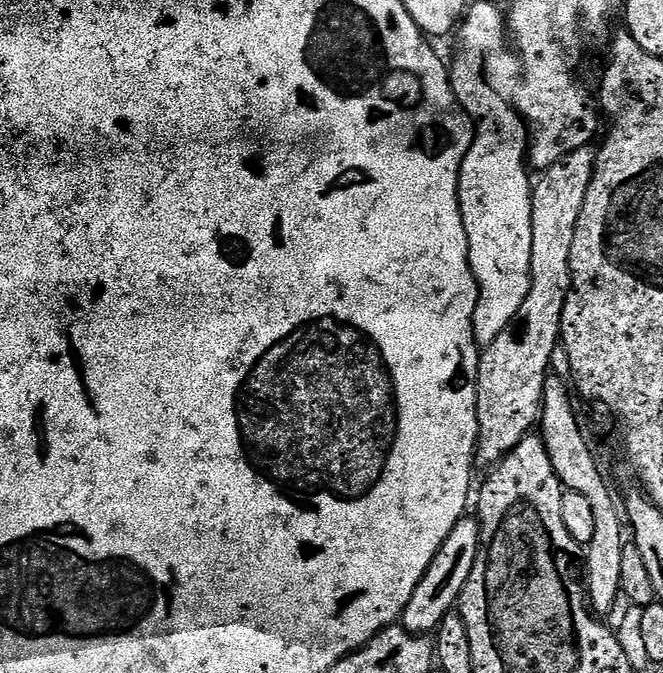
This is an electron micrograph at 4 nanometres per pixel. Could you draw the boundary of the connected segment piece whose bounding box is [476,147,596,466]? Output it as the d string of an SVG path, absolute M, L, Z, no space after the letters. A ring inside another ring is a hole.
M591 147L574 150L574 154L566 154L554 166L543 169L544 176L535 181L532 190L532 245L530 246L530 274L532 285L530 294L526 294L526 302L522 302L522 310L514 314L510 326L494 338L480 354L478 366L478 382L476 383L476 413L478 414L478 438L476 440L476 458L482 465L495 466L504 457L509 456L537 427L540 419L540 406L544 403L544 381L550 375L548 363L552 355L558 352L561 343L560 327L562 326L562 310L568 301L568 293L572 290L572 271L570 270L570 246L574 246L574 230L578 226L578 218L582 214L582 202L586 202L586 190L590 190L592 175L596 169L596 152Z

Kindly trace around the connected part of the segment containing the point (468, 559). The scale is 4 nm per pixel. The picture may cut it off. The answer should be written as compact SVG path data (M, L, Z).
M460 519L454 526L454 530L450 530L438 554L434 554L422 582L418 582L402 617L402 626L408 632L435 633L442 618L446 618L446 614L453 611L454 605L459 601L462 590L466 586L466 578L470 578L470 570L474 570L474 562L480 553L479 519L468 519Z

